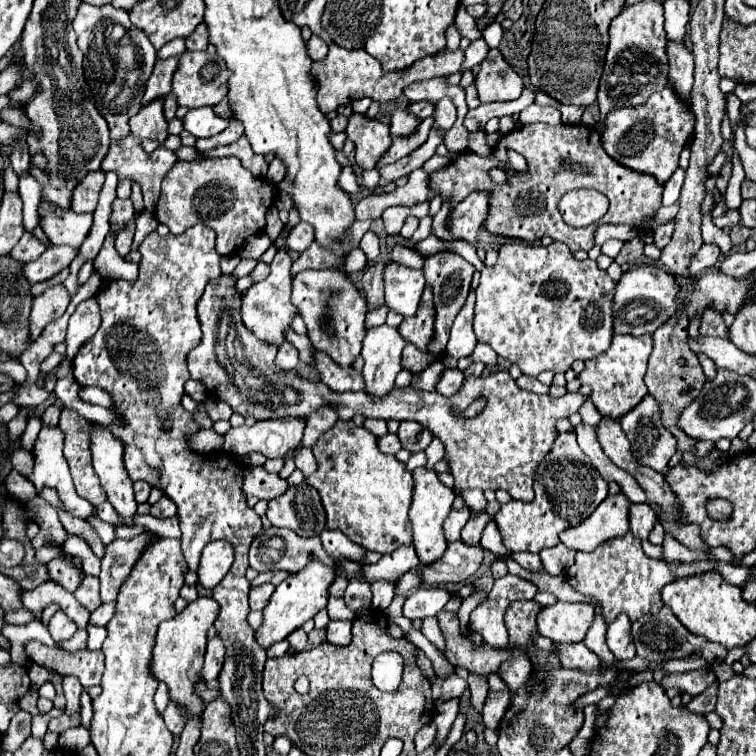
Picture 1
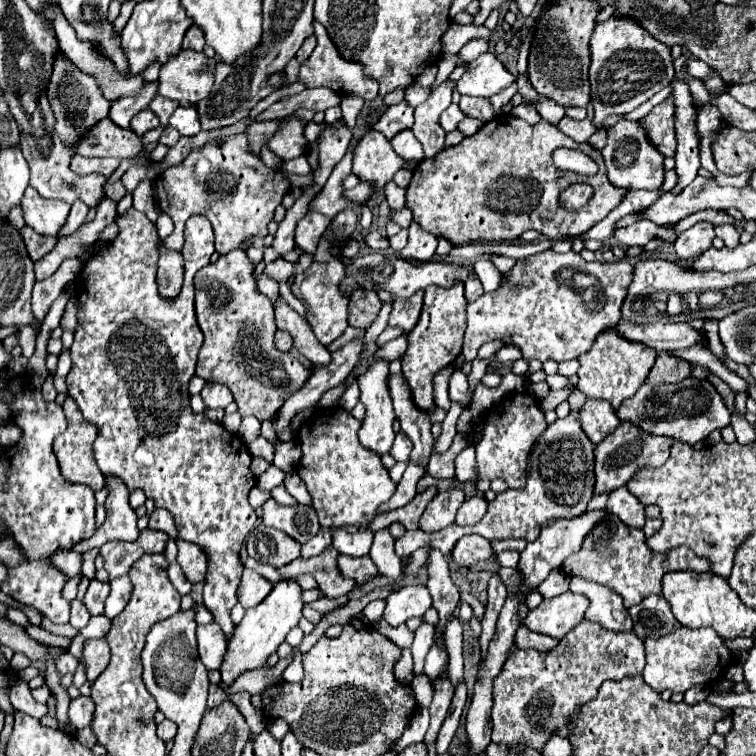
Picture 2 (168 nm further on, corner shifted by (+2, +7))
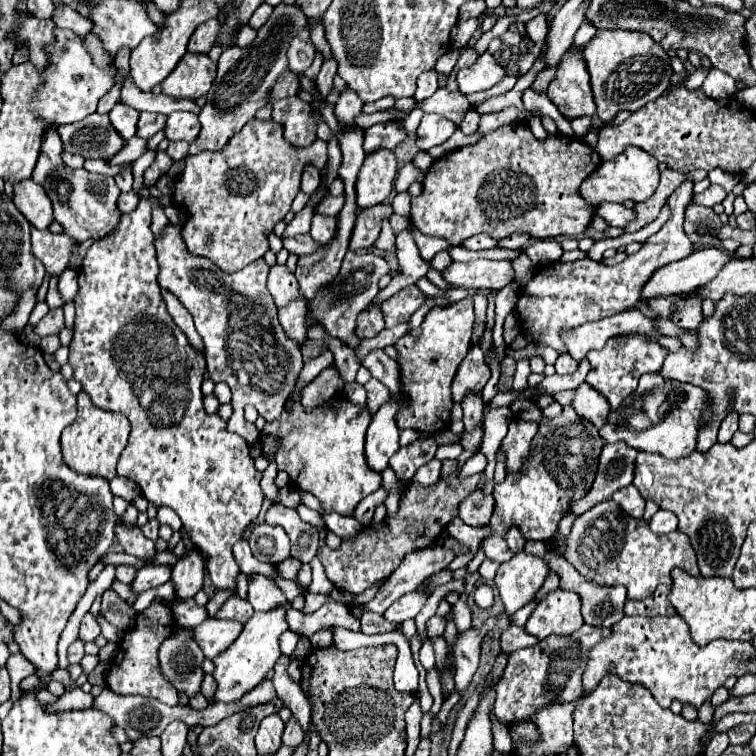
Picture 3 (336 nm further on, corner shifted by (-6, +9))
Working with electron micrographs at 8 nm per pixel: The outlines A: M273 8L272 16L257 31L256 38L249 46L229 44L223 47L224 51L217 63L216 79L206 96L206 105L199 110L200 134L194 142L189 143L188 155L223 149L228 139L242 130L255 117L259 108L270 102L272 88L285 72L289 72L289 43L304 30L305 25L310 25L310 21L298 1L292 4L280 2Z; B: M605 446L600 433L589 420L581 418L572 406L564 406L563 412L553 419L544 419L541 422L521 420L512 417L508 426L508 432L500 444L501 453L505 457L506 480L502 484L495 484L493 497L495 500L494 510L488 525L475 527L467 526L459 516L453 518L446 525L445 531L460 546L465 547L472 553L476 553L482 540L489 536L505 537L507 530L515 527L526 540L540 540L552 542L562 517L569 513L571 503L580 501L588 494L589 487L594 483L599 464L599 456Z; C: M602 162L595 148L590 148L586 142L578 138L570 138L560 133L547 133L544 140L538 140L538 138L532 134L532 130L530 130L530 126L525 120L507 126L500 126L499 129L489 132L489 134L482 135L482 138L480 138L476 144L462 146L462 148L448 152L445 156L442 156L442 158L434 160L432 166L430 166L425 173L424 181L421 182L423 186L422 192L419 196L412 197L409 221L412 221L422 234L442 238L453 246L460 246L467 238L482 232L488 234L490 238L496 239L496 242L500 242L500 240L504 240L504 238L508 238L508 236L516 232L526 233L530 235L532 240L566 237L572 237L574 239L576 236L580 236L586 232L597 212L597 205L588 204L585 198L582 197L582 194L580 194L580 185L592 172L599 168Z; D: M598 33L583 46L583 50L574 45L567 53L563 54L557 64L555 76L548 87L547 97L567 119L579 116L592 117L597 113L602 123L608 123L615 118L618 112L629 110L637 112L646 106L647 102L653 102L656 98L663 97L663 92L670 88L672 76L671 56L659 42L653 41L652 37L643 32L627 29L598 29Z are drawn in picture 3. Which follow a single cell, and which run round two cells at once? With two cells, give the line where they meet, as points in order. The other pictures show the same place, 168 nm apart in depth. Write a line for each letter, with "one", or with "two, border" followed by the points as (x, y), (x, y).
A: one
B: two, border (539, 423), (537, 432), (530, 442), (528, 456), (517, 472), (509, 473)
C: one
D: two, border (583, 50), (583, 60), (587, 65), (593, 101), (597, 112)

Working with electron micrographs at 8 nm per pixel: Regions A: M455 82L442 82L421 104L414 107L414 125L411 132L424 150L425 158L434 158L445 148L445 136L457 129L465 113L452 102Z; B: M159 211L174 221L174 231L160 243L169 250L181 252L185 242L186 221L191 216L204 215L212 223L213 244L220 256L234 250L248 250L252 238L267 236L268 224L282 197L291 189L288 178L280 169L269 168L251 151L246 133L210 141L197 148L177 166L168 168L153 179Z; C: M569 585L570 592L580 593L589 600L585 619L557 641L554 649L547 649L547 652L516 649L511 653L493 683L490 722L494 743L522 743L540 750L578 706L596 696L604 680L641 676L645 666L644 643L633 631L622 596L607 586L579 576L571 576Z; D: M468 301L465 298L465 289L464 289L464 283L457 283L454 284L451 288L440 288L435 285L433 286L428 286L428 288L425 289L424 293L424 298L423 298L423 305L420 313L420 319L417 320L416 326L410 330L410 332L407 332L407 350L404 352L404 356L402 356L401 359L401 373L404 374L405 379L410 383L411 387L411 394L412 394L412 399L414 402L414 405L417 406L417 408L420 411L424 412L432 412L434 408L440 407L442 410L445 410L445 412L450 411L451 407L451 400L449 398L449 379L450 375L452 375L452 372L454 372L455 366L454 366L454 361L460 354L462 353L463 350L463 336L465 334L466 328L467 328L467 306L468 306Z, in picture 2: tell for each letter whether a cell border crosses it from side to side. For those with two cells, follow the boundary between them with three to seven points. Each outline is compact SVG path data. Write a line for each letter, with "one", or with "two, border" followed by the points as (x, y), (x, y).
A: two, border (452, 104), (437, 119), (437, 123), (446, 133)
B: one
C: two, border (584, 619), (599, 623), (613, 631), (632, 631)
D: two, border (453, 365), (447, 364), (432, 380), (433, 400), (437, 404)

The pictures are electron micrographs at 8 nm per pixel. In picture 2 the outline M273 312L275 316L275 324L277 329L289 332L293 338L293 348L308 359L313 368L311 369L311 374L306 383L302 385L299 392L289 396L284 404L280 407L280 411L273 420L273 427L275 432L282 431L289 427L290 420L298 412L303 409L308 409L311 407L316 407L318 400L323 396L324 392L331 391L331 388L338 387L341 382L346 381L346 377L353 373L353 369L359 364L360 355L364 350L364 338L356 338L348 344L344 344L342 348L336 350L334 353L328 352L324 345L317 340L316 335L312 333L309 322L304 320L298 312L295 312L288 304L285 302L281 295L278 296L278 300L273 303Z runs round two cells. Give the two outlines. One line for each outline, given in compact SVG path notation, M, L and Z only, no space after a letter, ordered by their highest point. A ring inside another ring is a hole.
M281 295L273 303L273 312L277 329L289 332L293 338L293 348L308 359L313 367L329 364L331 353L312 333L309 322L304 320L285 302Z
M356 338L344 344L342 348L331 353L329 364L311 369L310 377L300 391L290 395L274 417L273 427L276 433L289 427L290 420L296 413L316 407L324 392L331 391L331 388L346 381L346 377L359 364L360 355L365 348L364 342L364 338Z

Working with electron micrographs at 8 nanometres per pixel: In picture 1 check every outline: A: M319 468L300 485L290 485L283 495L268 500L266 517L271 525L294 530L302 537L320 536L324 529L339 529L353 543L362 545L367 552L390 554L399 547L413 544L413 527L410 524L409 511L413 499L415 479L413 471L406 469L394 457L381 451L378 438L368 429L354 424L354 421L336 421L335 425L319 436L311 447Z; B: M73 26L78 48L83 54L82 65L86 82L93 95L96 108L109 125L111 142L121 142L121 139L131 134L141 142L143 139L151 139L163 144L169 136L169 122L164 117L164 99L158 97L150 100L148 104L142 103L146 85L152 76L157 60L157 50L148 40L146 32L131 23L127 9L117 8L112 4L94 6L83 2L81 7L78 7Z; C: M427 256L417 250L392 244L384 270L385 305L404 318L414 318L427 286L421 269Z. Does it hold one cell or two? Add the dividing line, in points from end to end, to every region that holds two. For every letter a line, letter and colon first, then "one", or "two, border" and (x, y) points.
A: two, border (305, 481), (320, 495), (320, 500), (325, 510), (327, 527)
B: two, border (143, 104), (128, 121), (131, 133)
C: two, border (388, 258), (404, 266), (420, 269)

